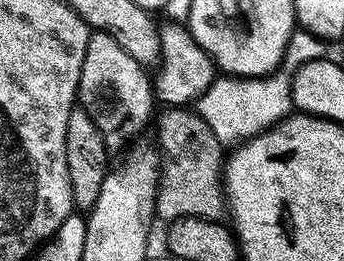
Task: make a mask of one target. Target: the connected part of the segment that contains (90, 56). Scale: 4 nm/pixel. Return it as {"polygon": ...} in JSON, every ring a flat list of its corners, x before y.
{"polygon":[[104,32,90,33,77,85,77,102,80,109,86,110,94,124,101,129,105,145,110,151,128,147,136,134,144,132,149,117,150,122,154,117,154,87,150,75,148,78,145,74,148,74,146,67,131,60,131,56,119,48,119,40]]}

